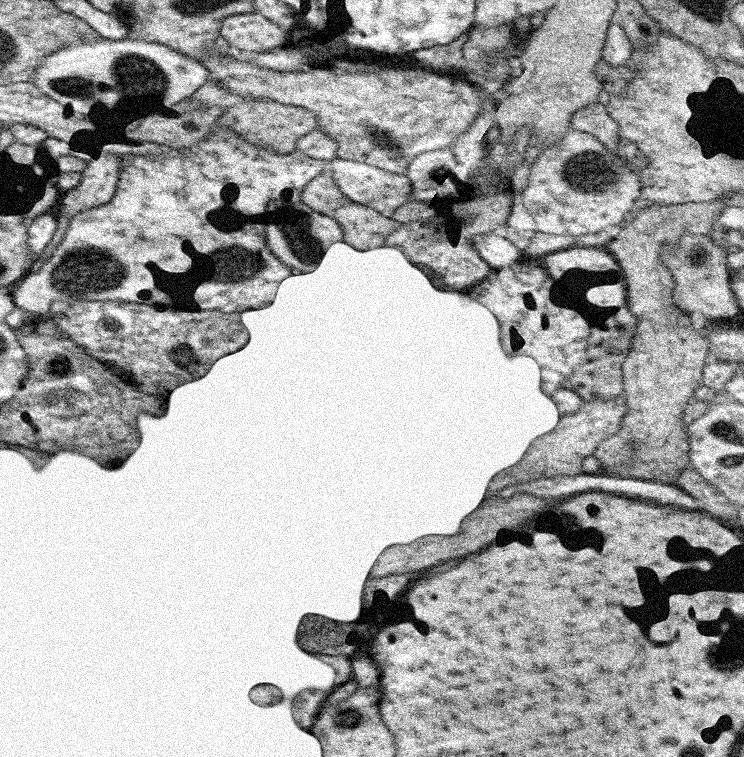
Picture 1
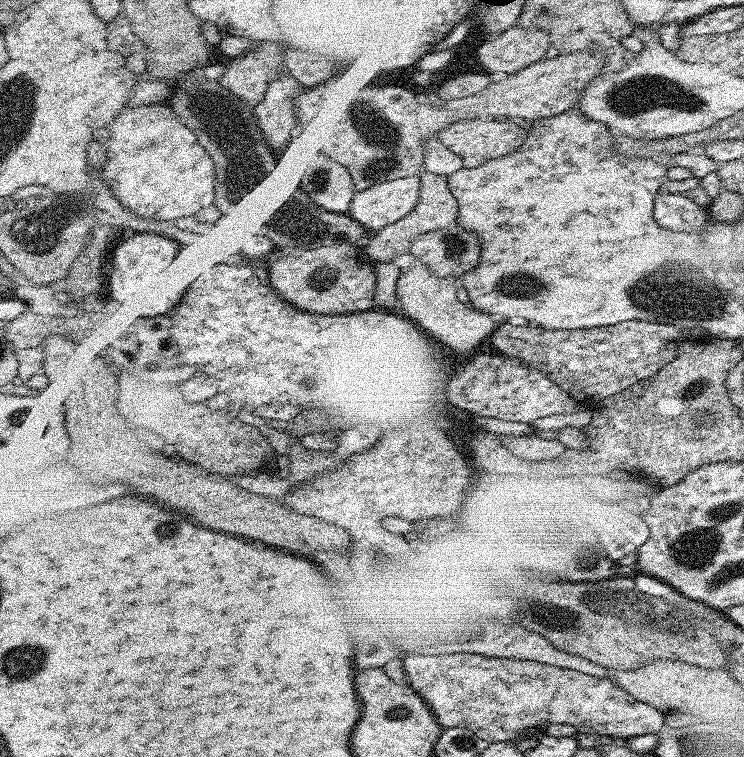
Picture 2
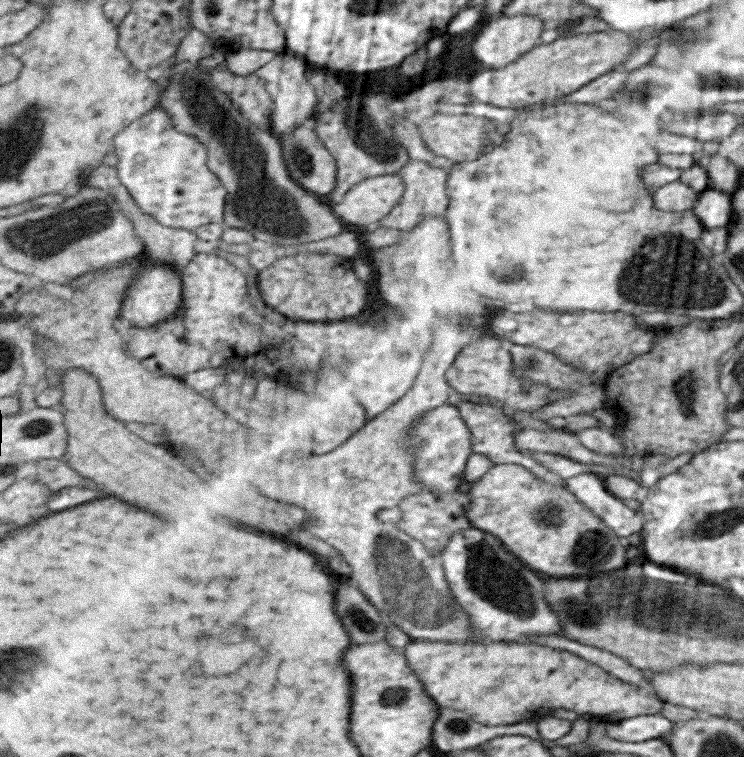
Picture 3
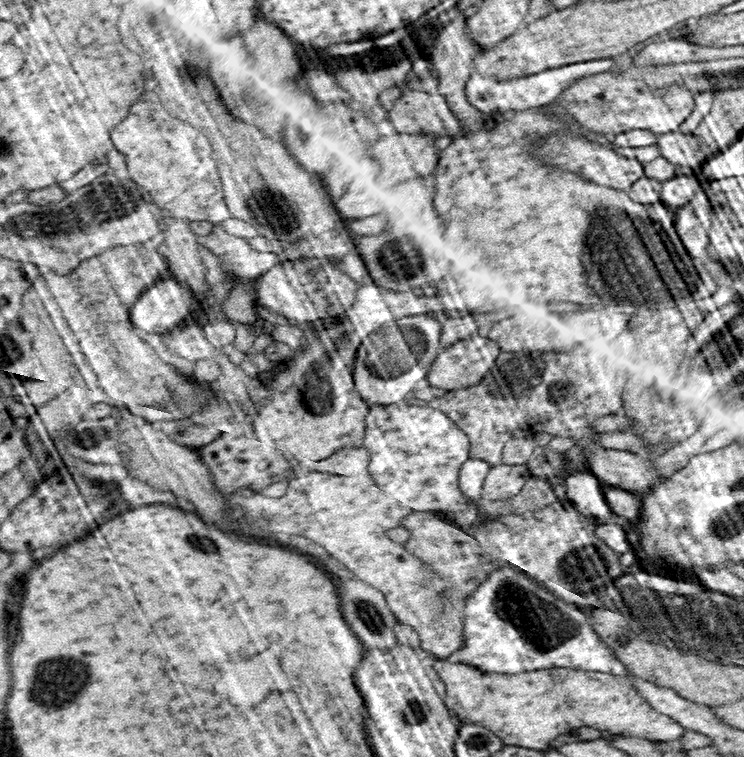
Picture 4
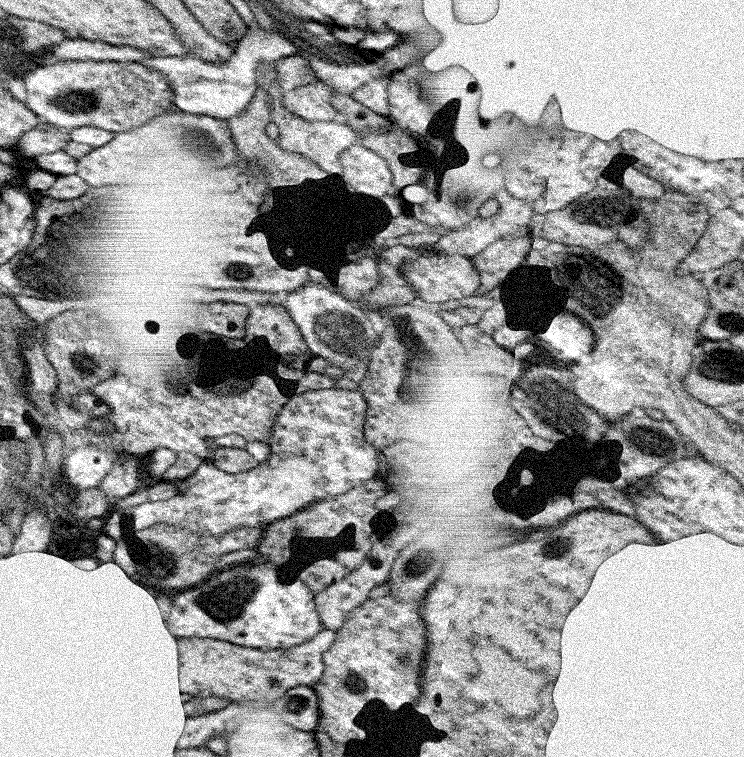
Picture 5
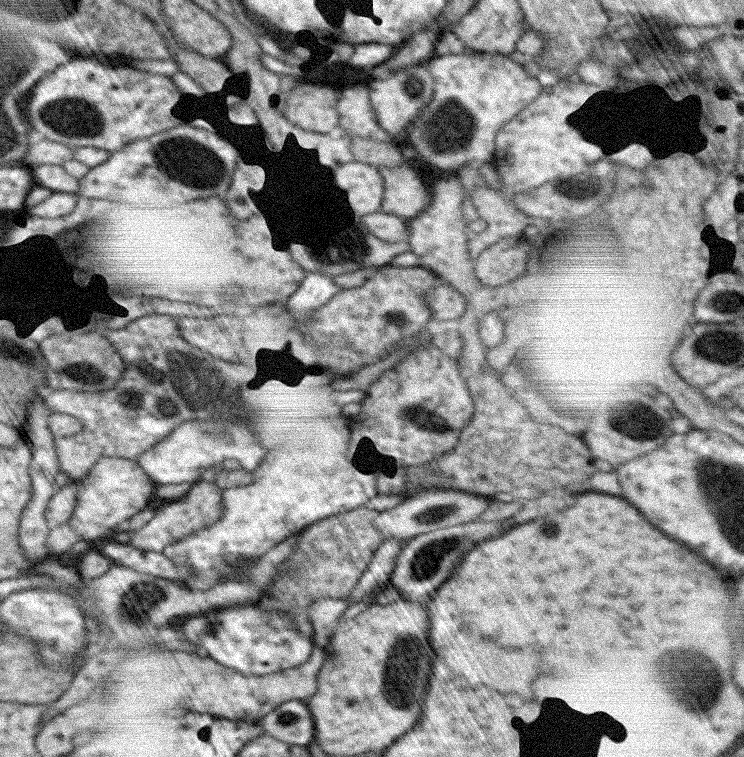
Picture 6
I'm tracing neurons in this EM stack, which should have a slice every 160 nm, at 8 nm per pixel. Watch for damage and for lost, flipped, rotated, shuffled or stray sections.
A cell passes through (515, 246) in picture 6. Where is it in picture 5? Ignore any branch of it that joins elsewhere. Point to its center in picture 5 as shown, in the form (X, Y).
(493, 264)

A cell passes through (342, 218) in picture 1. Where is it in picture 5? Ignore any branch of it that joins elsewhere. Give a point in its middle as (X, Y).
(322, 142)

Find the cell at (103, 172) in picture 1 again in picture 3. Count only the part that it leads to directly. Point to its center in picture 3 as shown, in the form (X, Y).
(677, 196)

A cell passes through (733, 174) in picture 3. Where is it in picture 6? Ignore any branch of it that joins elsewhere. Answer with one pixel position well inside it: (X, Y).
(50, 154)

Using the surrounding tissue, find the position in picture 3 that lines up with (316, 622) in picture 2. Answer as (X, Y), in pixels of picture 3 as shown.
(317, 612)

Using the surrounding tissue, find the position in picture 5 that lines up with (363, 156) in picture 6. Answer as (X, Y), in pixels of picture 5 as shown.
(367, 138)

